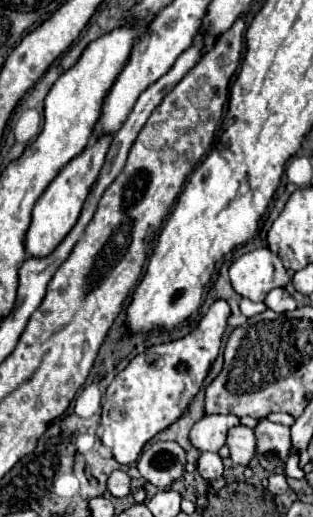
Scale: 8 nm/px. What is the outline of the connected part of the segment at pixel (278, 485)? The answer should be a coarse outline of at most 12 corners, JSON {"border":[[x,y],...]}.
{"border":[[285,475],[269,477],[269,491],[281,495],[289,489]]}

